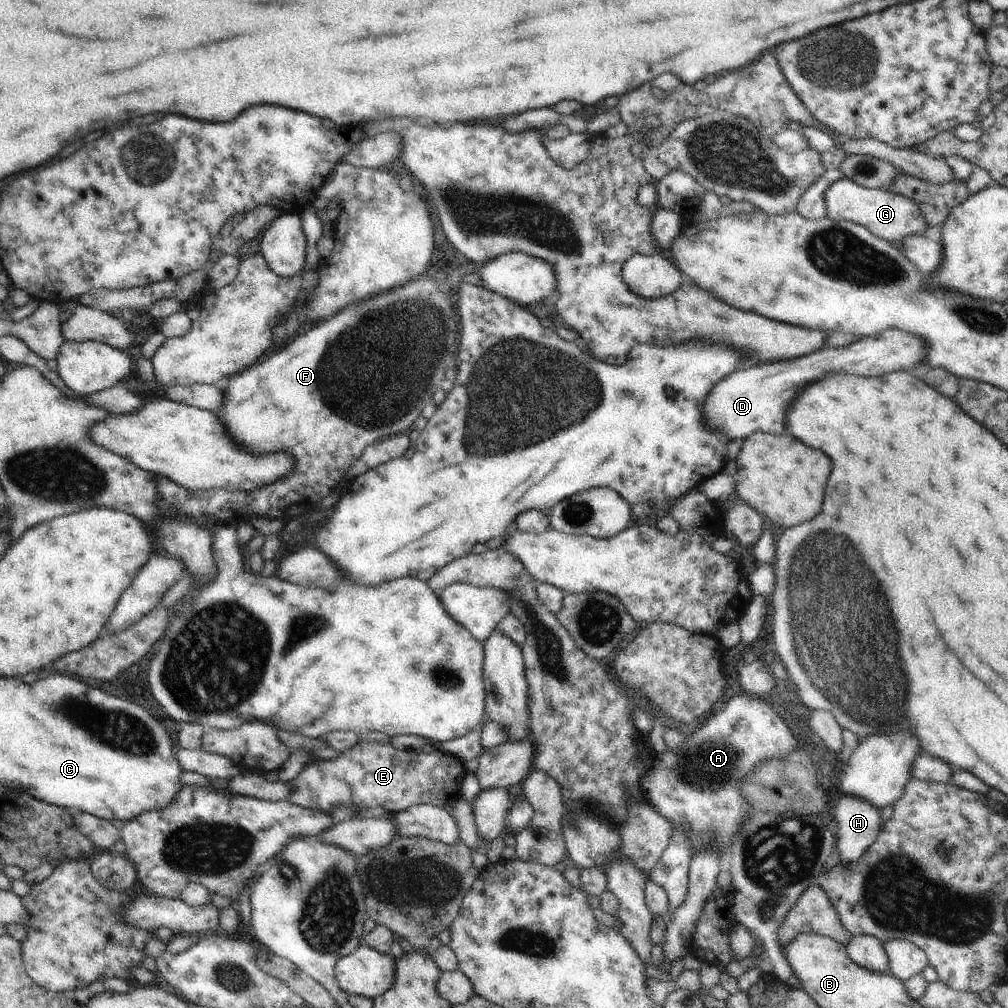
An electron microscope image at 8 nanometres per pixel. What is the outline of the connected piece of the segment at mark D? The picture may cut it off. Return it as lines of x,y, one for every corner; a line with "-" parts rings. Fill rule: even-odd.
884,330
876,336
862,338
850,348
834,350
824,348
810,356
778,362
778,364
762,364
756,368
748,368
746,372
734,372
732,376
720,380
706,398
706,406
702,408
704,426
712,432
722,432
731,442
738,438
748,439
748,436
762,430
770,434
784,434
784,404
790,404
796,394
804,392
802,388
824,374
830,372
850,372
860,376
880,376
896,370
906,370
917,374
923,369
924,360
928,354
928,344
924,338
902,332
902,330
-
708,416
708,420
706,420

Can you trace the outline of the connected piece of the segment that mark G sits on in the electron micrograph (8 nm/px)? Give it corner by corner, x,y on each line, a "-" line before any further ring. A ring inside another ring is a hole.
842,177
830,185
824,194
824,200
826,200
827,218
856,222
856,224
868,228
878,238
895,245
900,244
906,236
914,234
926,236
925,233
930,228
922,214
924,210
914,200
882,188
873,189
862,186
846,177

